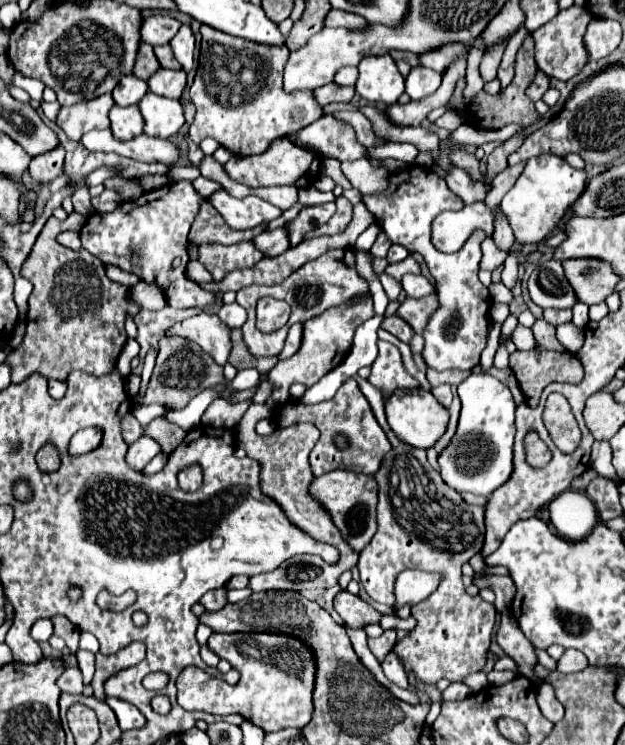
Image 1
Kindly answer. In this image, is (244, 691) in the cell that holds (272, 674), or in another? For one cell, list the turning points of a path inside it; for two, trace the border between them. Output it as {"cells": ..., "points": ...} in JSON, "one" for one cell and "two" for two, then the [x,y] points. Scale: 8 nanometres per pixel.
{"cells":"one","points":[[244,692]]}

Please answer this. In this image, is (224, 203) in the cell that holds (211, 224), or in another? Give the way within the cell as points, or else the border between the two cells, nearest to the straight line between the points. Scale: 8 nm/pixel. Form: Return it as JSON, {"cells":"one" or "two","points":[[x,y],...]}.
{"cells":"two","points":[[209,201],[233,230],[254,229],[262,223],[269,222]]}

